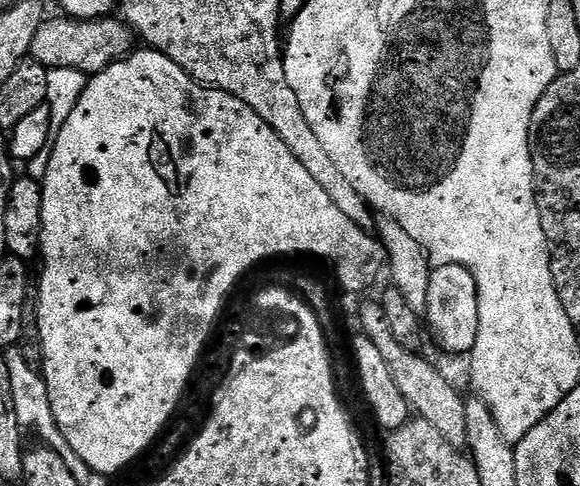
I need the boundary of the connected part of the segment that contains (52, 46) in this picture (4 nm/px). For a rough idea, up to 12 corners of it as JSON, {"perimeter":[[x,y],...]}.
{"perimeter":[[118,16],[47,17],[30,53],[47,70],[99,74],[135,49]]}

